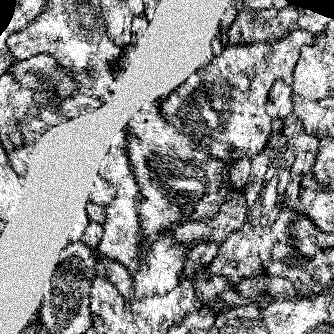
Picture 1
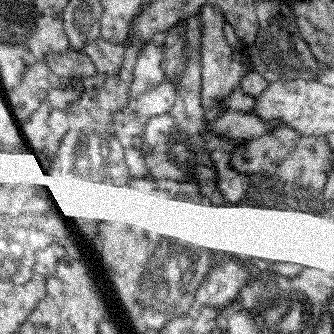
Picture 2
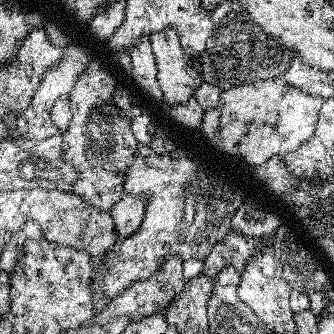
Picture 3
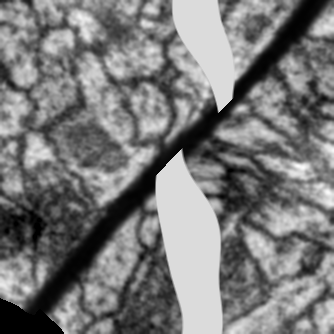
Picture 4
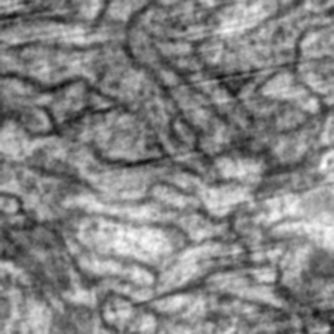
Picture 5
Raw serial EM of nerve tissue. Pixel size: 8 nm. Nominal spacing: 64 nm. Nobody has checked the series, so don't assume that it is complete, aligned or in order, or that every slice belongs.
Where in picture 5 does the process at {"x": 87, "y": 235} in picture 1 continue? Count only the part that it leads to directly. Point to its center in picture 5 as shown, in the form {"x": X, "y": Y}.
{"x": 36, "y": 121}

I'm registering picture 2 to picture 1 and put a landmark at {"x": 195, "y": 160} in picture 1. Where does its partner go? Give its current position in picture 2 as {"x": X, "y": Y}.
{"x": 184, "y": 177}

